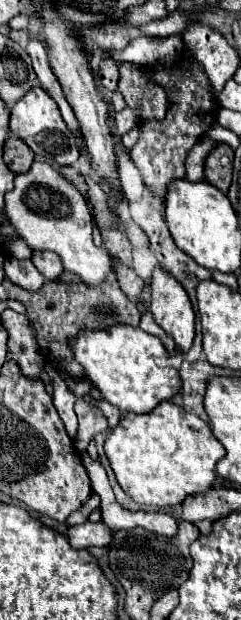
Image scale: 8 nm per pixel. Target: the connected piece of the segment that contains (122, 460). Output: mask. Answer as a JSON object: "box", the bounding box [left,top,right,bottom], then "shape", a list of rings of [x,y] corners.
{"box":[105,400,225,508],"shape":[[[165,400],[147,414],[125,412],[105,440],[105,454],[127,496],[137,504],[163,508],[209,490],[215,480],[215,464],[223,458],[225,450],[207,422]]]}

